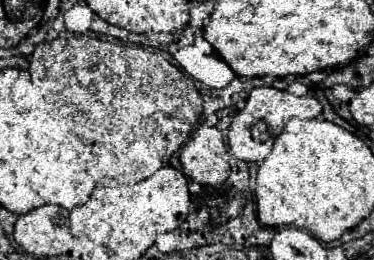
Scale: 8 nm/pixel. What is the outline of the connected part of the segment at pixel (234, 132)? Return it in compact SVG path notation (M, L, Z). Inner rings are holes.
M259 86L251 90L251 94L245 100L245 108L233 118L233 124L229 126L229 132L227 132L227 142L233 154L241 162L261 162L273 150L273 142L281 134L289 118L313 120L319 114L321 114L321 106L315 98L295 96L271 86Z

